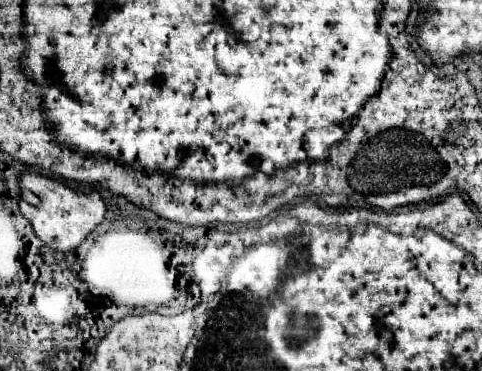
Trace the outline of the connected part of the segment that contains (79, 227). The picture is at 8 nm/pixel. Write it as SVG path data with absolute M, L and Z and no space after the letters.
M26 172L20 176L20 184L24 190L30 190L32 194L36 194L40 198L40 206L32 206L28 202L20 202L20 212L30 220L36 236L52 250L58 252L70 252L74 248L80 246L80 242L104 220L104 202L98 196L98 192L90 192L90 194L78 194L74 190L70 190L68 186L50 180L46 176L34 174L34 172Z

